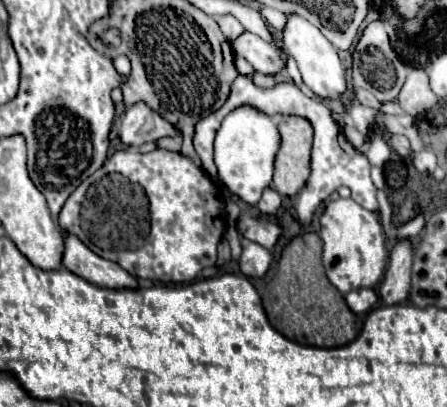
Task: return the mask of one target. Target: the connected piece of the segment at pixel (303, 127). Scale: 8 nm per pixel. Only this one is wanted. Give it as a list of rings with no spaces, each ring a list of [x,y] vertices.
[[[285,115],[277,121],[281,131],[281,149],[275,159],[273,185],[281,195],[297,195],[311,175],[311,139],[313,127],[307,119]]]

